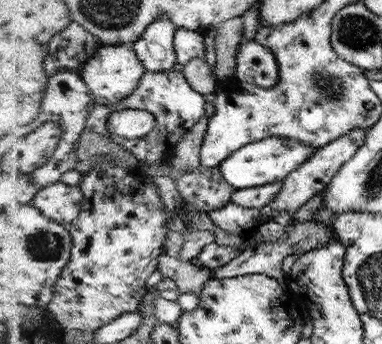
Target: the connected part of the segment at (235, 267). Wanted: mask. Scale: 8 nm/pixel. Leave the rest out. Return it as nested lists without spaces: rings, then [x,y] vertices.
[[[280,243],[264,244],[257,249],[251,249],[244,252],[236,260],[230,262],[222,268],[215,269],[213,278],[234,278],[237,276],[246,276],[247,274],[267,274],[276,280],[286,280],[287,276],[280,267],[282,261],[287,256],[294,255],[294,250]]]

